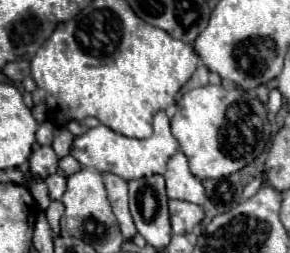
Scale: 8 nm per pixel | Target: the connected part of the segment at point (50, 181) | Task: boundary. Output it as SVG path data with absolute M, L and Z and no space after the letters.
M57 173L49 175L45 179L45 185L49 189L49 199L51 201L59 201L63 197L63 193L65 193L65 177L63 175L57 175Z

